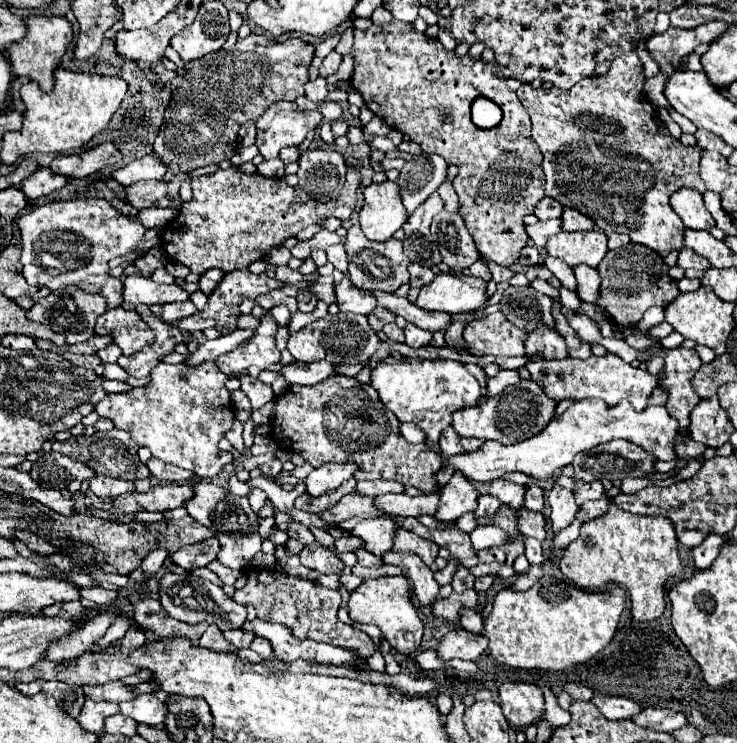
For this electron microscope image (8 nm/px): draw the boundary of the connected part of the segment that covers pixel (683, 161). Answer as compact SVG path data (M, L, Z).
M630 51L614 59L604 75L586 77L570 91L560 91L556 87L526 91L520 87L516 93L530 115L532 139L544 155L542 169L546 173L546 195L560 201L564 207L584 213L604 233L626 233L630 235L630 241L666 257L670 251L680 251L684 247L684 223L670 207L670 195L678 187L690 187L704 194L707 187L698 175L702 149L682 147L682 143L670 135L658 117L658 109L644 97L644 81L644 67L636 51Z

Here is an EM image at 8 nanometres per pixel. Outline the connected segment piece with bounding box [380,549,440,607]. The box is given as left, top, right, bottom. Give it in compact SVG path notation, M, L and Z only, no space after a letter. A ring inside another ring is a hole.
M386 551L382 553L380 557L384 563L390 563L390 565L398 565L410 579L412 579L412 585L414 585L414 597L420 601L420 605L428 607L436 601L436 595L438 595L438 589L440 585L434 581L432 577L432 571L430 567L412 551Z

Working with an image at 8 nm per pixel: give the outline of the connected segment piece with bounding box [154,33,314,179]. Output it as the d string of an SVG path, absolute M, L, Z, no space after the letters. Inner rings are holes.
M250 33L244 39L238 39L232 49L220 49L214 55L208 55L198 61L190 61L178 71L172 79L172 99L166 107L164 121L154 139L154 151L160 155L168 167L164 179L172 179L176 173L190 173L194 169L220 163L226 159L226 145L234 147L238 139L238 129L250 117L258 119L262 109L276 101L294 101L304 95L304 83L308 83L308 67L314 57L314 47L302 39L286 39L284 43L270 41L266 35Z

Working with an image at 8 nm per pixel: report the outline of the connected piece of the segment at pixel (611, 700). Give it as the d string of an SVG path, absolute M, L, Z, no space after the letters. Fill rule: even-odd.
M594 695L590 701L600 709L600 713L606 719L630 719L630 717L638 715L638 711L642 711L642 707L638 703L634 703L632 699L626 699L626 697Z

